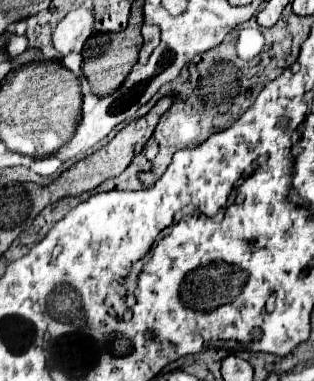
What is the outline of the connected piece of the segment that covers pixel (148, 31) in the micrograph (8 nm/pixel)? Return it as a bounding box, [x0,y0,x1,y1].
[140,23,160,63]

